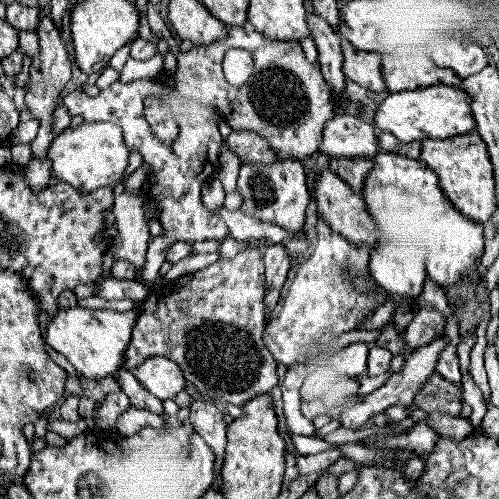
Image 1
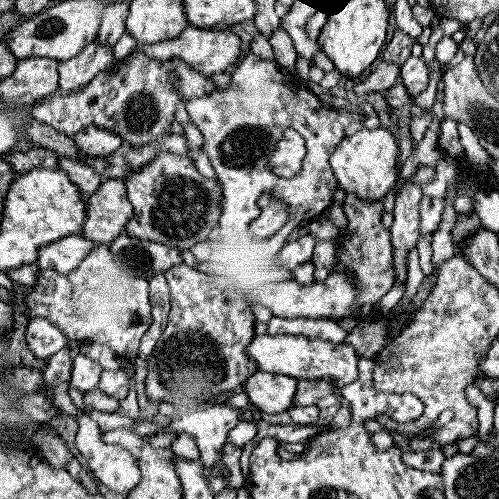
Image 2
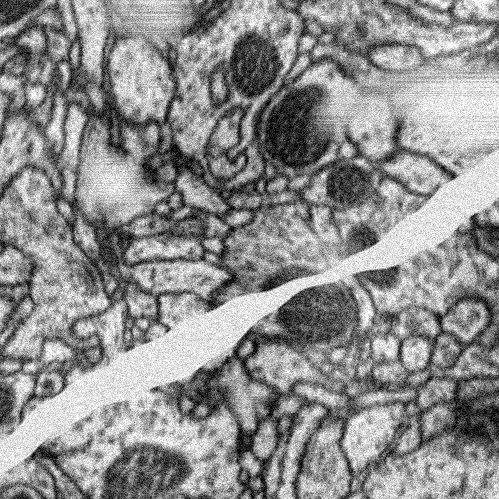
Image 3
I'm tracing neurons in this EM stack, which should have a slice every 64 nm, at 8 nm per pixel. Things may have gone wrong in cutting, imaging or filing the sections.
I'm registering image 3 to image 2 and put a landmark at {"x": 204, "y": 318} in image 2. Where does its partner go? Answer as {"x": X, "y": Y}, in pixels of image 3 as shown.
{"x": 280, "y": 252}

